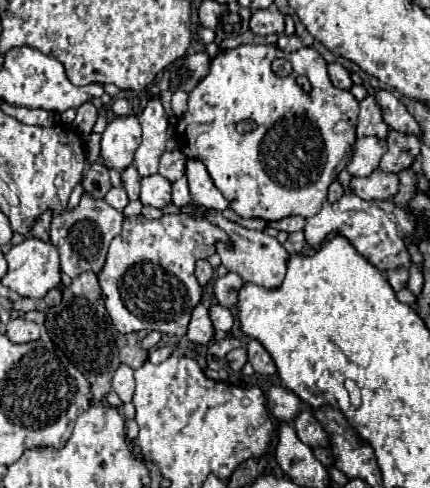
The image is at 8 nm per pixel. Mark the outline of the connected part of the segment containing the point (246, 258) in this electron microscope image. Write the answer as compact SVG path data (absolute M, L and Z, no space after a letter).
M184 205L180 209L182 213L186 215L192 215L194 219L200 219L200 217L206 217L210 223L218 225L222 231L226 231L228 239L230 239L230 245L220 241L216 243L216 253L222 257L222 265L228 269L228 271L234 271L238 273L246 283L254 283L254 285L260 285L260 287L266 287L266 289L274 289L282 283L284 275L286 275L286 259L290 257L286 253L286 249L278 243L276 237L268 237L266 233L262 231L252 231L252 229L246 229L238 223L232 223L230 219L226 219L220 211L210 211L210 209L204 209L200 205Z

